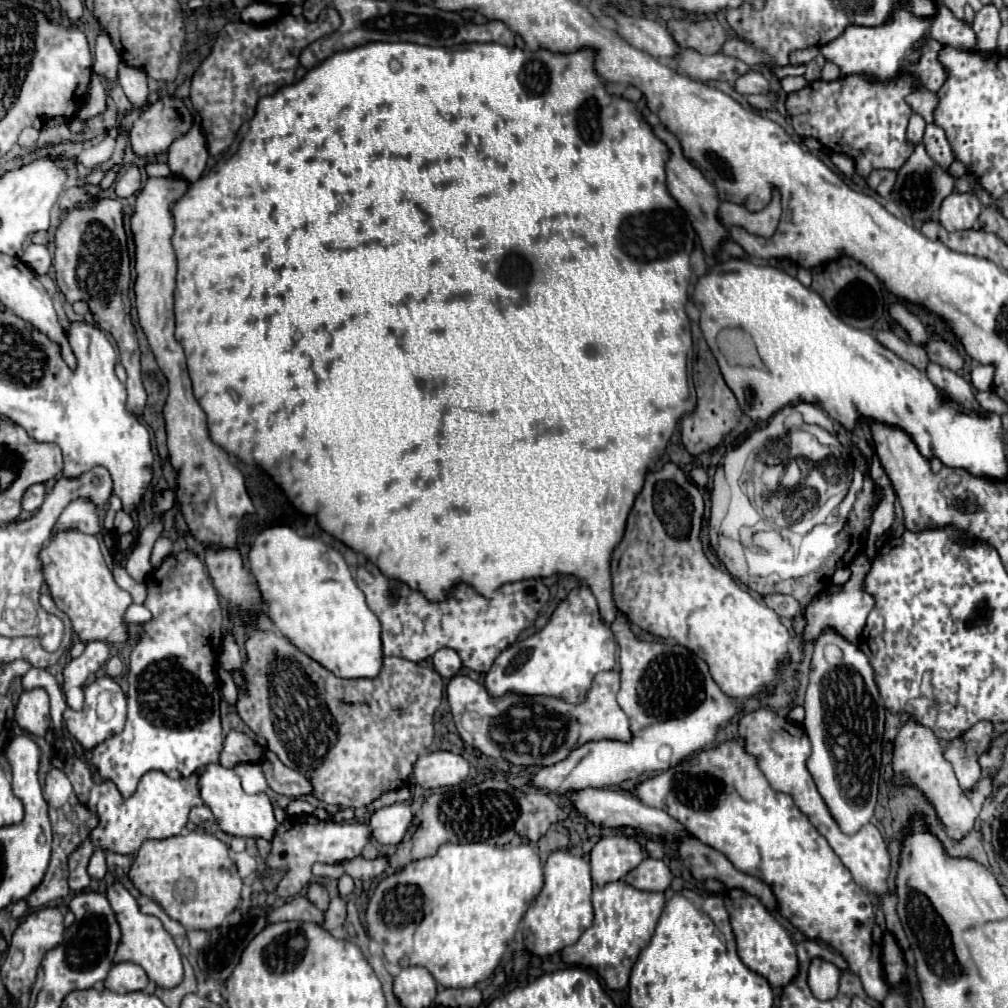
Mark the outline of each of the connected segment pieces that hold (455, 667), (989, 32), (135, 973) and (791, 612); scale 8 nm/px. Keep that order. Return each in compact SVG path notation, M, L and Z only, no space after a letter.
M440 648L440 650L432 656L432 664L434 664L434 668L438 670L438 674L440 674L442 678L452 678L452 676L456 676L456 674L460 672L460 668L462 668L462 660L460 660L458 652L452 650L452 648Z
M984 6L980 12L976 12L974 24L972 24L972 30L976 34L974 52L978 52L984 58L996 54L1000 28L1002 28L1002 20L1000 20L996 6Z
M120 962L114 964L112 970L108 972L104 986L112 992L134 992L134 990L144 990L148 986L148 976L146 972L132 962Z
M772 594L772 596L764 596L762 598L766 602L768 608L772 608L778 616L788 618L788 620L796 620L804 616L804 608L800 606L800 602L794 596L786 596L786 594Z

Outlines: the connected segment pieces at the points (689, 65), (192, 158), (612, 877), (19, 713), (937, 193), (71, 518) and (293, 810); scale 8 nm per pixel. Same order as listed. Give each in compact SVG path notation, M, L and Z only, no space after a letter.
M684 50L682 58L676 58L680 74L688 74L694 80L708 82L708 80L726 80L734 84L740 76L750 72L750 66L738 58L726 54L700 54L696 50Z
M194 124L184 136L172 142L168 150L168 166L174 176L186 180L186 182L196 182L208 162L208 148L206 148L206 138L202 134L202 128Z
M608 834L590 852L592 880L598 886L618 882L642 860L644 848L636 838L626 834Z
M24 690L20 694L18 706L16 706L16 722L18 726L32 734L32 736L44 736L50 728L50 698L44 690Z
M918 144L914 148L914 154L908 158L908 162L898 170L898 180L896 180L896 186L892 190L892 198L894 202L898 204L898 208L902 210L904 218L906 220L920 220L920 222L926 222L940 206L940 202L952 194L956 188L956 178L944 170L940 164L936 164L926 148L922 144Z
M84 498L70 502L64 508L64 512L60 514L58 522L54 524L52 536L56 536L58 532L64 532L64 530L80 530L84 534L100 532L102 528L100 528L96 506L90 500L84 500Z
M290 800L290 804L286 806L286 812L294 817L312 815L312 812L314 812L314 806L310 806L306 800Z

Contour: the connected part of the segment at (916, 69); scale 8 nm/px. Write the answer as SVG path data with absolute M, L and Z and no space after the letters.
M928 40L928 42L930 44L922 48L922 62L918 62L918 66L906 66L902 70L910 70L910 74L918 74L918 78L926 82L926 90L938 92L948 78L948 70L938 62L938 54L942 46L934 40Z

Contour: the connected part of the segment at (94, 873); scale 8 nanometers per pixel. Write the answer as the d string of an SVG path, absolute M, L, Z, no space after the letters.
M94 852L92 858L90 858L90 864L88 864L88 874L92 878L98 878L102 880L104 874L106 874L106 860L104 860L104 852Z

